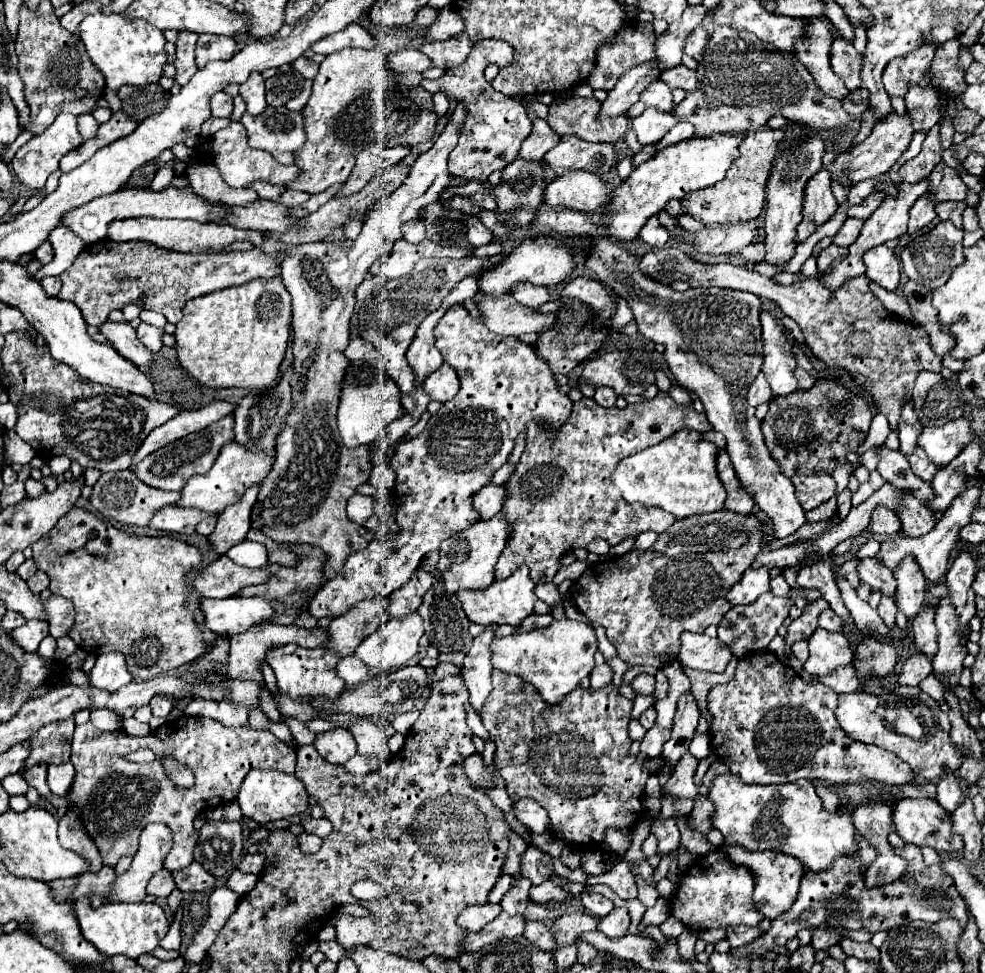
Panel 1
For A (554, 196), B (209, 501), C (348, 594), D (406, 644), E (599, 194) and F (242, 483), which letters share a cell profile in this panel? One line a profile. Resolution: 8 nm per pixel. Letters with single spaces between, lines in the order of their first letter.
A E
B F
C
D

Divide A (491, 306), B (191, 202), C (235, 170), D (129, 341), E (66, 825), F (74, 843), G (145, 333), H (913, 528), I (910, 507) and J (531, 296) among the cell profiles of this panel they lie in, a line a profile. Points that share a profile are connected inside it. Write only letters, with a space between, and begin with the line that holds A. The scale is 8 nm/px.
A
B
C
D
E F
G
H I
J

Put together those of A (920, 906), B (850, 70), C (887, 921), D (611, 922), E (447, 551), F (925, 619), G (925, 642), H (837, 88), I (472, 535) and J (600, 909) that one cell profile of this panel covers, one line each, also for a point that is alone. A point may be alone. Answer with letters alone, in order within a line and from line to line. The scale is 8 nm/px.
A C
B
D
E I
F G
H
J

